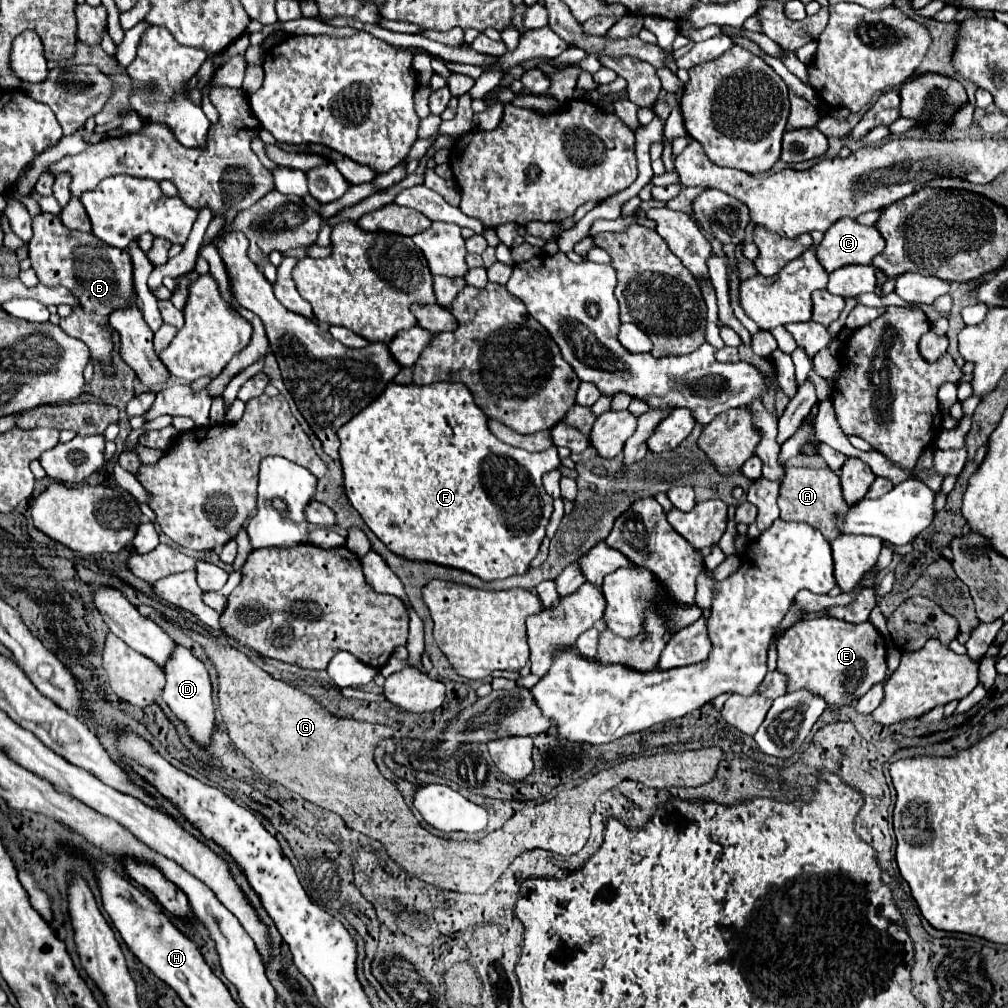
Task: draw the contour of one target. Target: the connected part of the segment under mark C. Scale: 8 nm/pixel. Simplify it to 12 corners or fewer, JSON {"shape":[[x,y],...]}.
{"shape":[[840,219],[816,255],[824,271],[870,265],[884,239],[874,225]]}

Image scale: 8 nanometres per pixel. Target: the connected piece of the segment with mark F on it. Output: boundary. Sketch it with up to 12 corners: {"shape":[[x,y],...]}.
{"shape":[[390,383],[338,429],[394,555],[528,571],[560,465],[462,383]]}

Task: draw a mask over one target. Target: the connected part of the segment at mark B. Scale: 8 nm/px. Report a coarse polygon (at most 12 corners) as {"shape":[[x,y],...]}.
{"shape":[[50,213],[28,243],[42,285],[78,307],[60,329],[114,375],[108,317],[136,295],[126,249]]}

